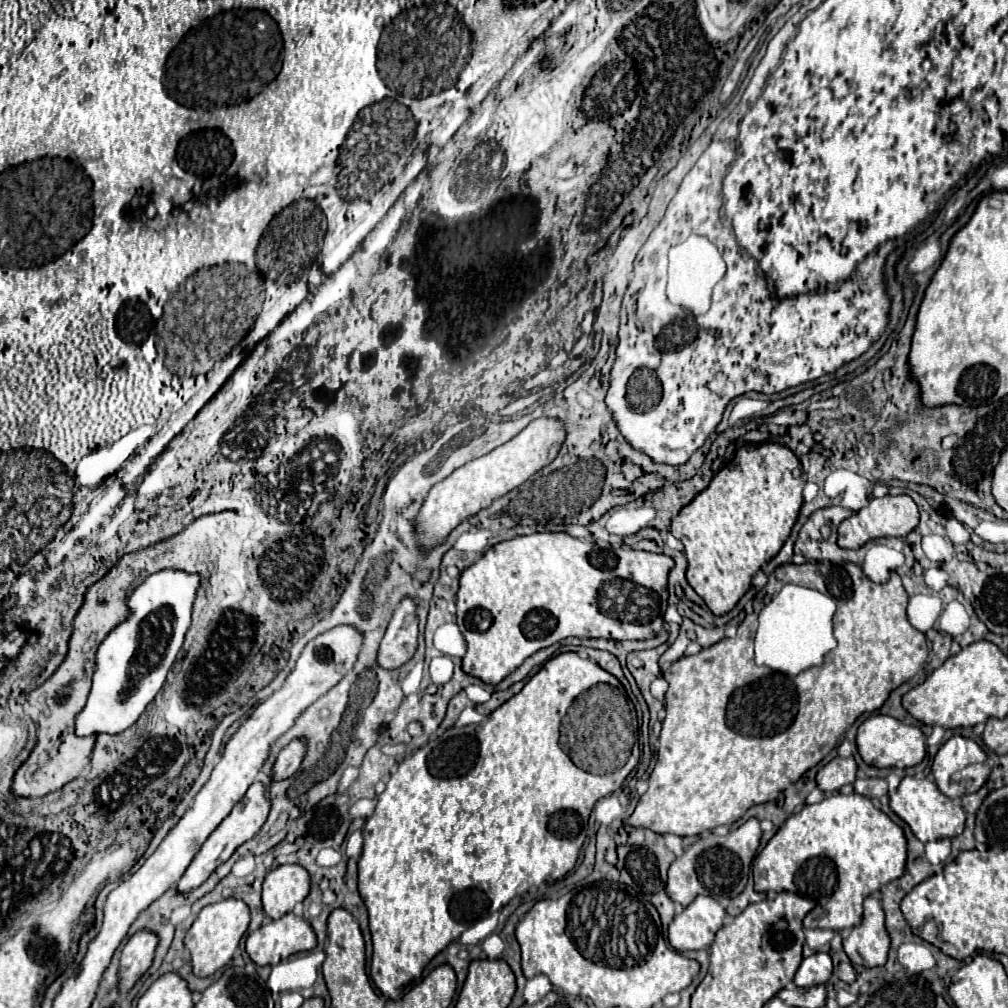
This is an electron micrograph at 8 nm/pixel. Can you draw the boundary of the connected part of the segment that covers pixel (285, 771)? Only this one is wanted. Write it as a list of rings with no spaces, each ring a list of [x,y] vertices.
[[[294,738],[286,748],[282,748],[282,752],[276,758],[276,766],[274,766],[274,778],[282,780],[288,778],[292,774],[298,772],[304,756],[308,752],[308,742],[306,738]]]

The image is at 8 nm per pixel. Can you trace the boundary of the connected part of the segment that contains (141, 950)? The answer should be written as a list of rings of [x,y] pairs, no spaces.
[[[140,930],[130,936],[120,956],[120,990],[128,992],[136,980],[152,966],[160,936],[152,930]]]

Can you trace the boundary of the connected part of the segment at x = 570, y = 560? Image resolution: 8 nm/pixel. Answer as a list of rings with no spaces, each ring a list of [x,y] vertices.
[[[542,532],[500,542],[460,576],[456,594],[456,624],[468,642],[462,670],[496,686],[512,674],[528,656],[564,638],[646,640],[660,630],[660,618],[668,606],[668,572],[674,560],[666,554],[632,550],[628,546],[602,550],[594,542],[582,542],[566,532]]]

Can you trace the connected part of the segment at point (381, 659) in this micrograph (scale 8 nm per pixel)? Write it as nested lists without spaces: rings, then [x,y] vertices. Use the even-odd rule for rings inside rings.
[[[406,596],[396,606],[388,630],[382,638],[378,650],[378,664],[382,668],[400,668],[404,662],[412,658],[418,640],[418,616],[414,598]]]

